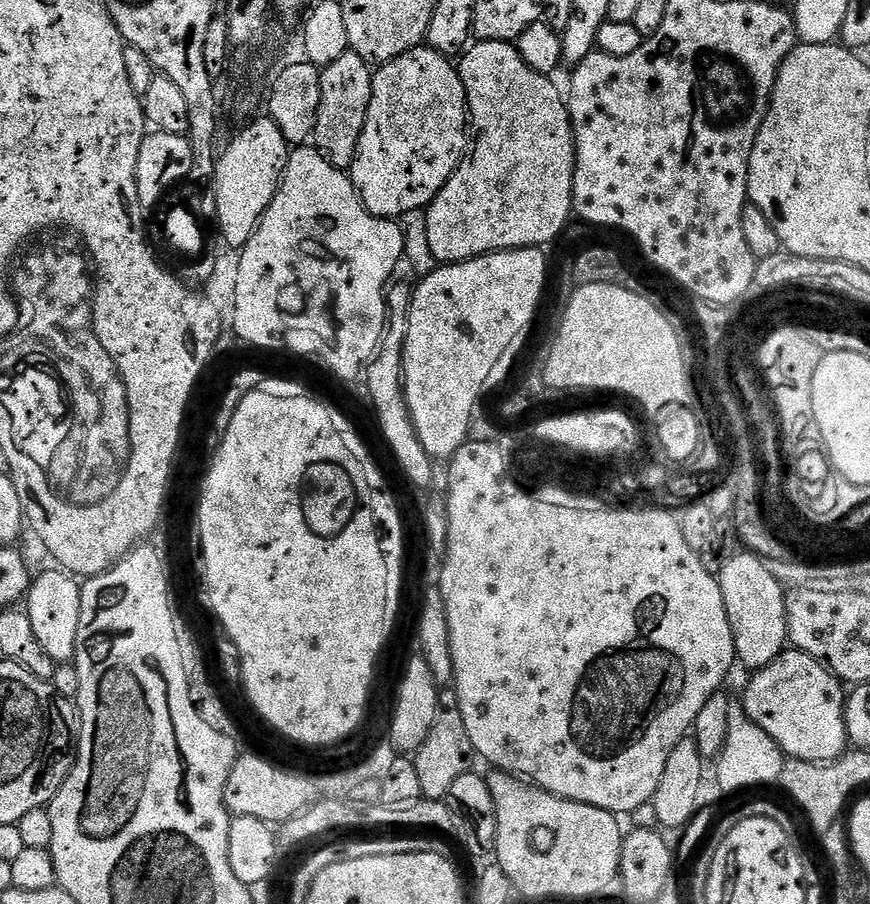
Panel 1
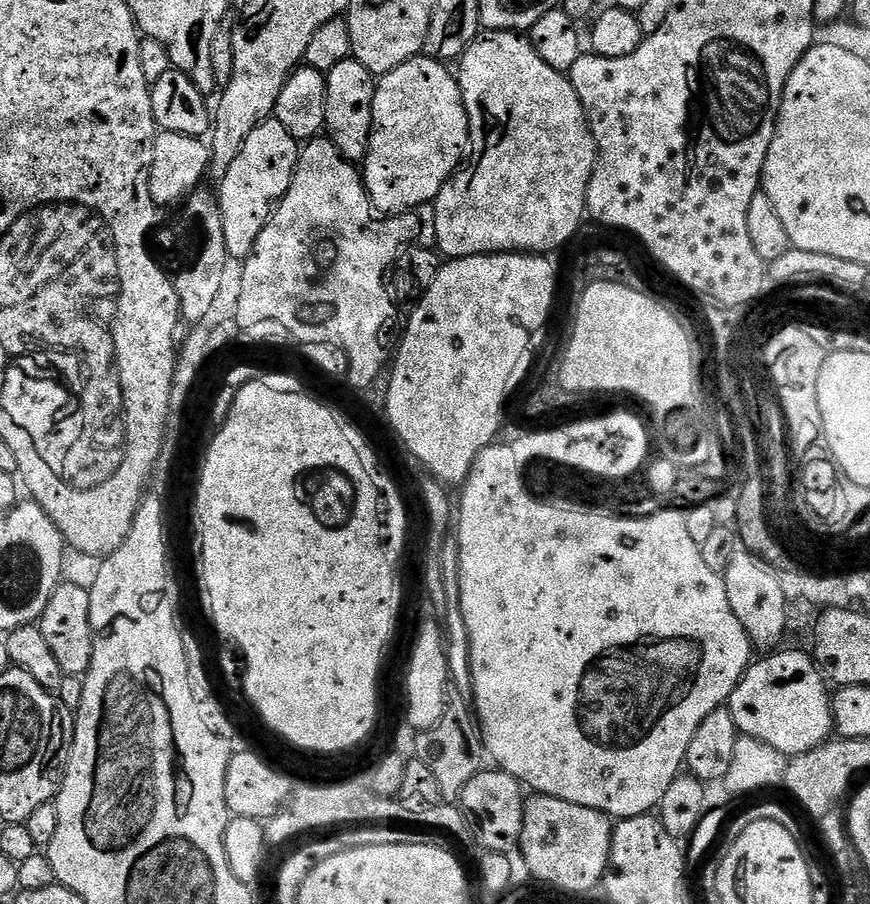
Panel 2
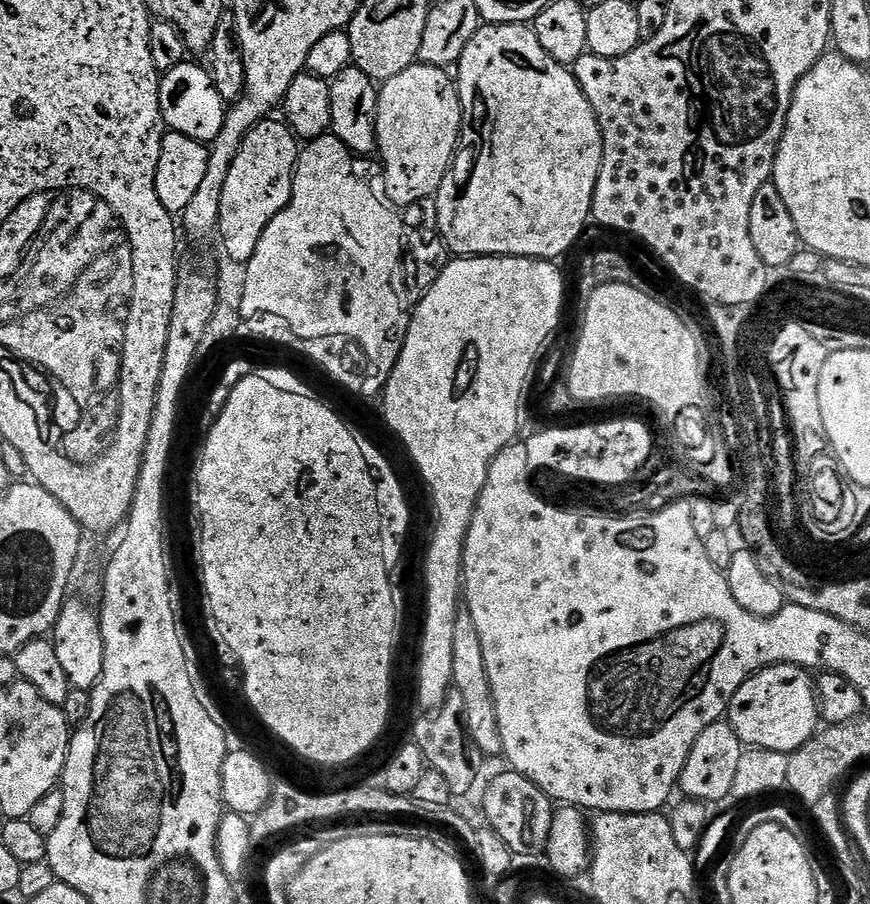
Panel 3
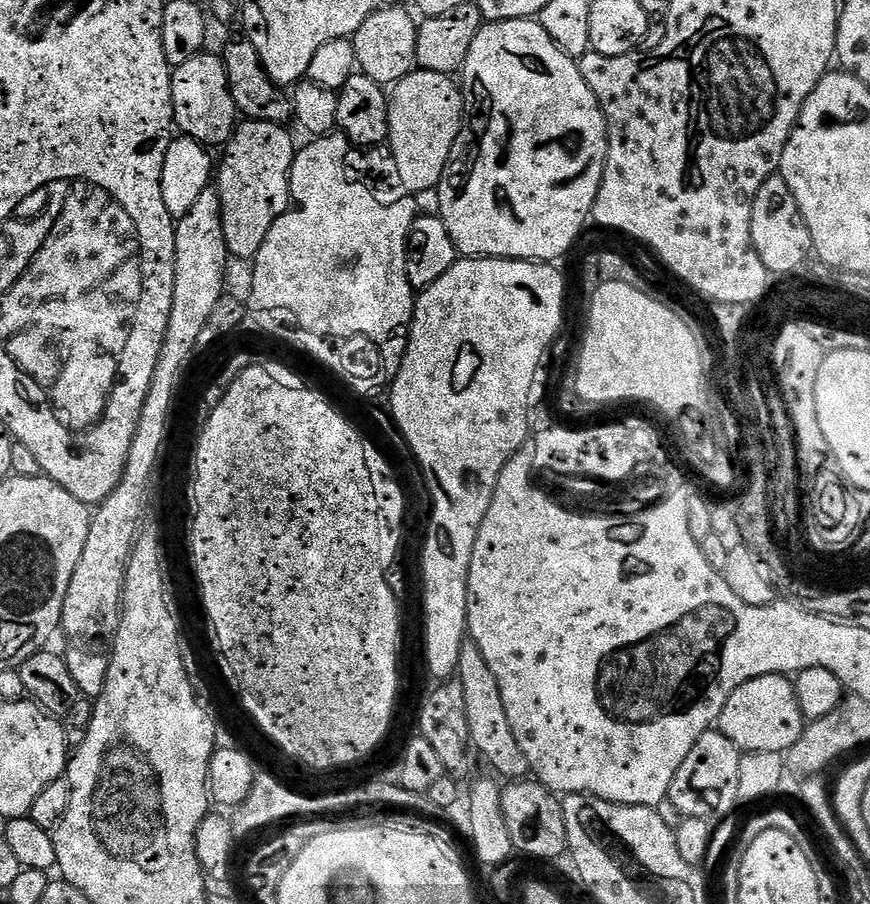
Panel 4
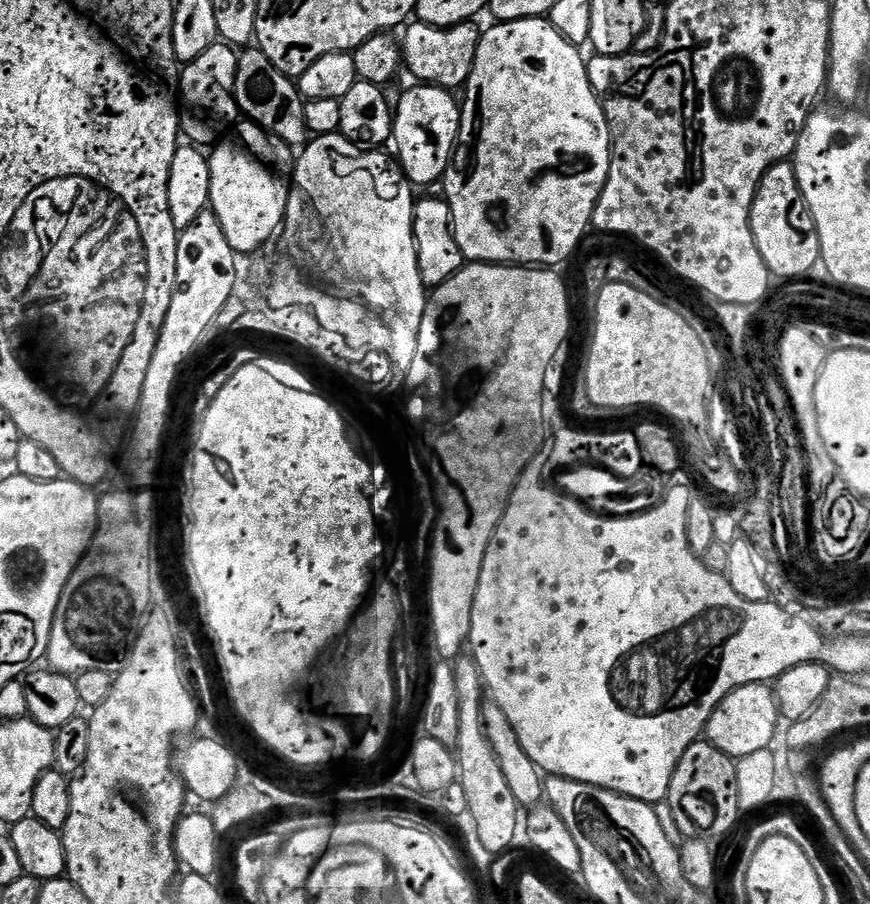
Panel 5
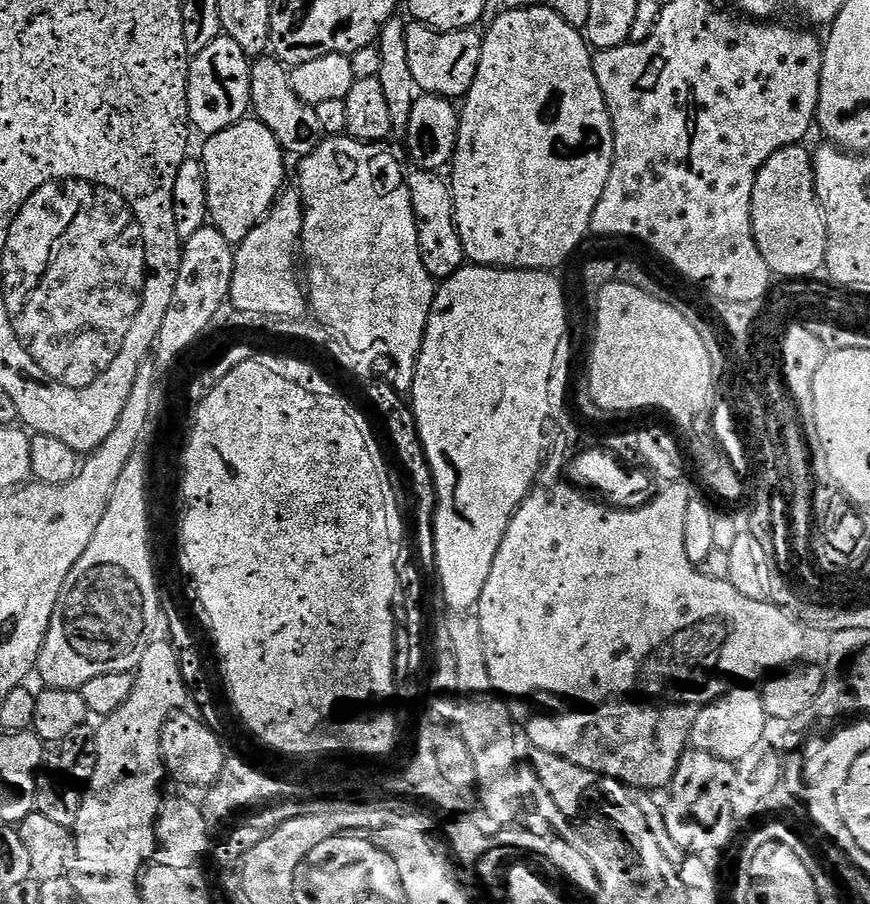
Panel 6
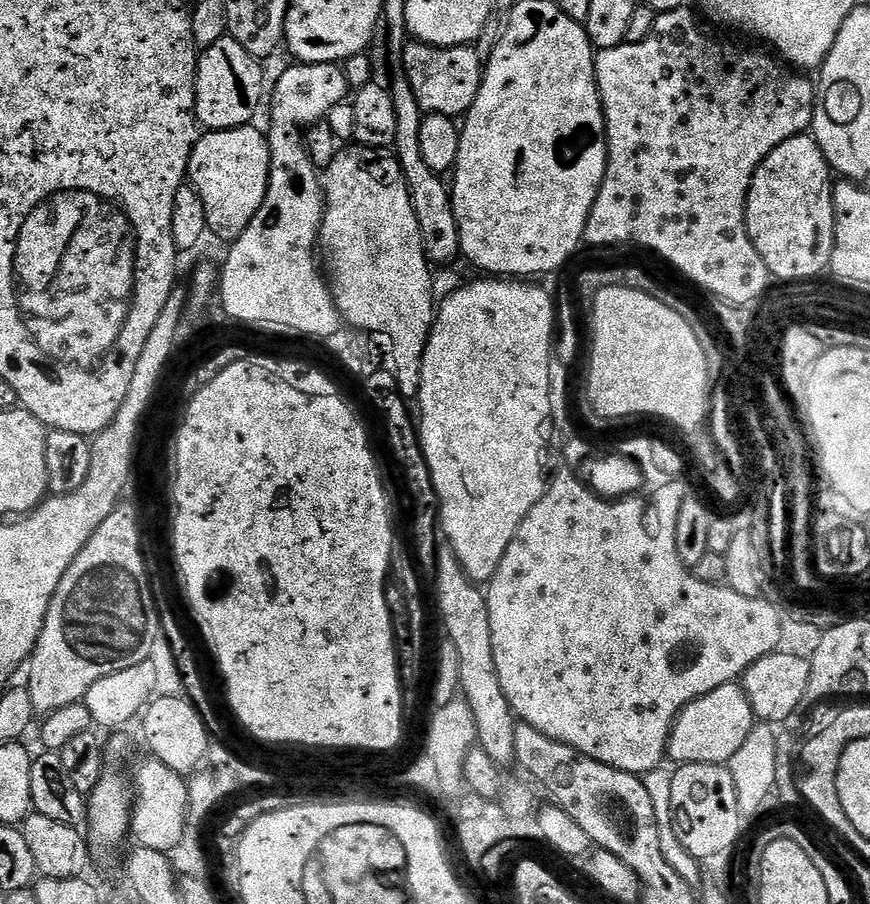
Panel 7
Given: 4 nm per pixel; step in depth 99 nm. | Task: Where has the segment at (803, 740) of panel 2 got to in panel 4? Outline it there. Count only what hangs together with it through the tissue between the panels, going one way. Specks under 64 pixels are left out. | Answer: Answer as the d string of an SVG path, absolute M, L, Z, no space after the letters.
M787 675L754 678L738 686L738 690L730 694L730 702L722 706L718 721L718 731L740 749L741 753L787 753L788 748L798 742L805 727L806 721L800 713L796 697L796 685Z

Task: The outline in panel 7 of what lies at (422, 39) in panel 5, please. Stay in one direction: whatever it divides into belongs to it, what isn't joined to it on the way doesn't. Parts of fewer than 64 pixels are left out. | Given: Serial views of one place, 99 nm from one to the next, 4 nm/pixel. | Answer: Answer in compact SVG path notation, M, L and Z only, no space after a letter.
M408 42L404 46L402 74L418 98L418 106L426 114L442 114L453 118L463 117L478 98L484 77L484 64L475 47L463 44L453 48L435 48L432 44Z

